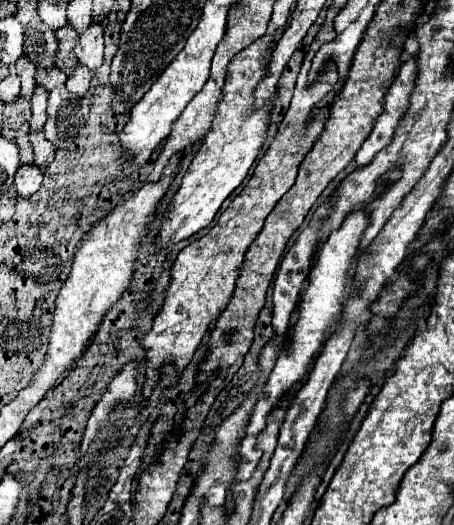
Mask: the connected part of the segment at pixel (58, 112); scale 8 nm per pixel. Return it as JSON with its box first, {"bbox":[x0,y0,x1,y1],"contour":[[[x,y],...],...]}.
{"bbox":[45,87,81,149],"contour":[[[57,87],[49,93],[49,107],[47,107],[47,123],[45,123],[45,137],[57,149],[69,145],[77,139],[81,127],[81,103],[71,95],[65,87]]]}

